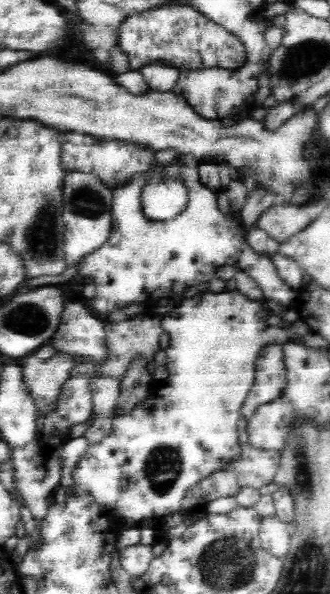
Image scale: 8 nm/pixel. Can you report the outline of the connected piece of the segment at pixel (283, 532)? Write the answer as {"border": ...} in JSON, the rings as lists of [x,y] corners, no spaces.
{"border":[[[277,516],[264,517],[260,523],[260,544],[263,549],[283,559],[290,548],[289,526]]]}

